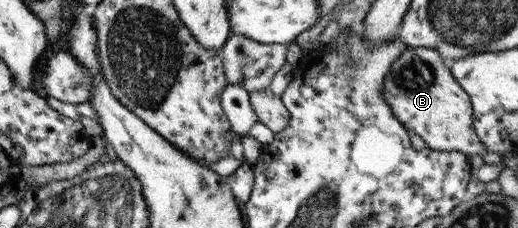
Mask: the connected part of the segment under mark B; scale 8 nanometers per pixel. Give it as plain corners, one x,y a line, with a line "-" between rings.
428,48
406,50
388,70
383,96
394,116
418,134
432,152
455,151
466,156
489,152
473,127
470,96
454,78
437,51

